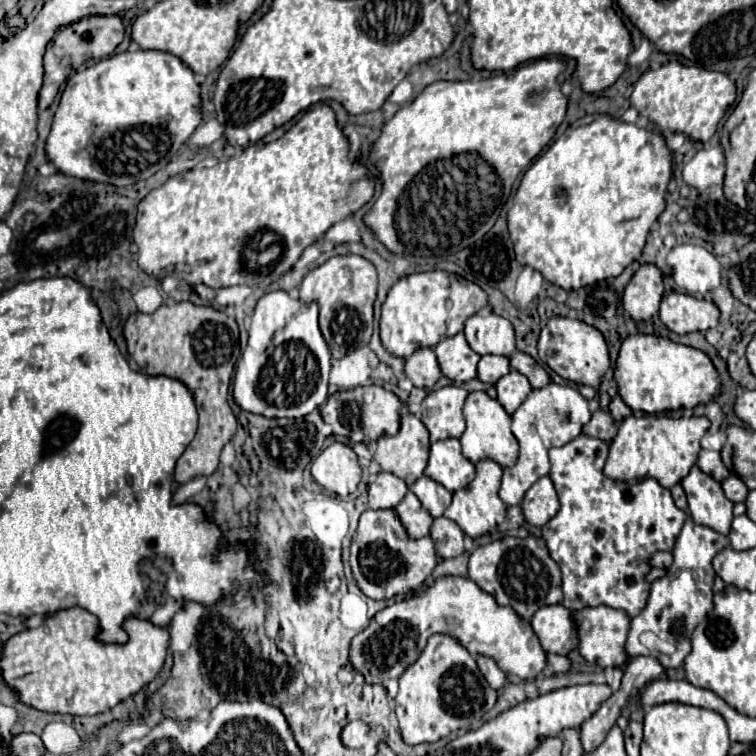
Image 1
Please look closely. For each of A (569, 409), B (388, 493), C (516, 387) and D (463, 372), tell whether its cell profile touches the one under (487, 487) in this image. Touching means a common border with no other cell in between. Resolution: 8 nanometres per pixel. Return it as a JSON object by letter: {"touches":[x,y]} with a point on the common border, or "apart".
{"A":{"touches":[499,489]},"B":"apart","C":"apart","D":"apart"}

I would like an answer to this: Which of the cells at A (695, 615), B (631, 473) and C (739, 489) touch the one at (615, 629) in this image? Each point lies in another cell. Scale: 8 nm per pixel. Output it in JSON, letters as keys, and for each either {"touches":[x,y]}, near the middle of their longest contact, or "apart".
{"A":{"touches":[626,640]},"B":"apart","C":"apart"}

